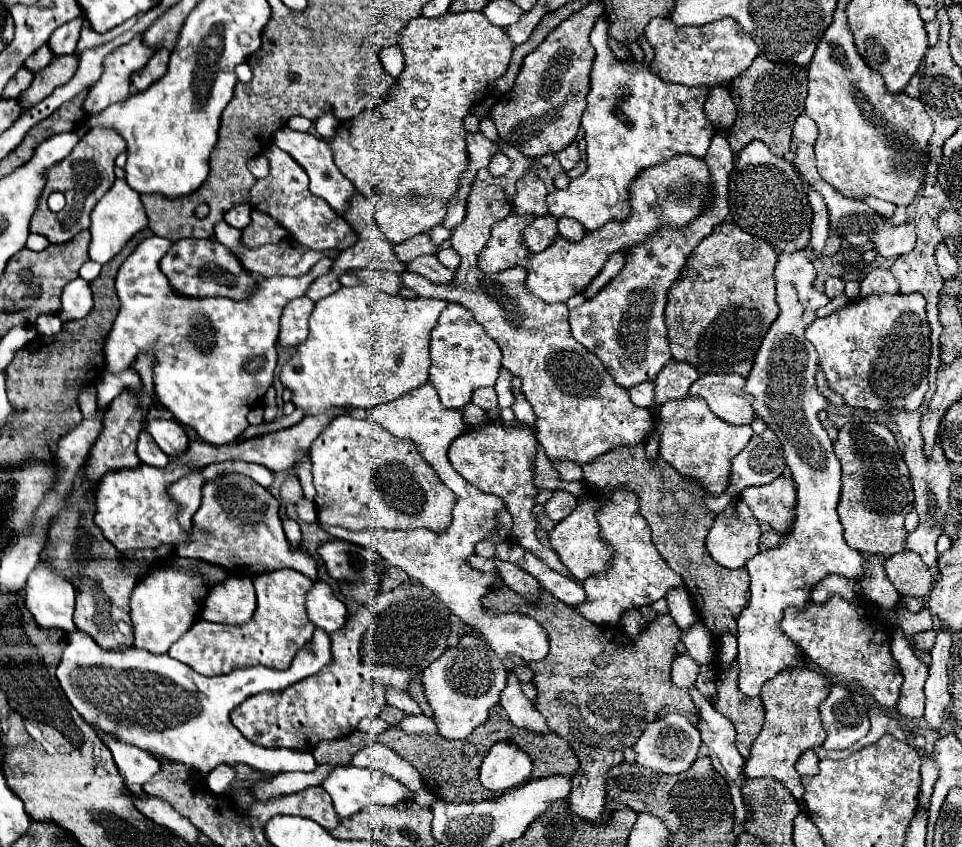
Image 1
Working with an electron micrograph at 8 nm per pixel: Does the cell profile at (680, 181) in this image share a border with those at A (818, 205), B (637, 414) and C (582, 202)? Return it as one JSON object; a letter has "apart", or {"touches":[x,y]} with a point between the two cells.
{"A":"apart","B":{"touches":[534,294]},"C":{"touches":[631,183]}}

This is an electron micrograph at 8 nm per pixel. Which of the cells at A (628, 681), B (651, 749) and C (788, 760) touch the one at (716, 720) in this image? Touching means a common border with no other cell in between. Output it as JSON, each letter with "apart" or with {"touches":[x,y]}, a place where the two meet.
{"A":{"touches":[693,702]},"B":{"touches":[700,735]},"C":{"touches":[744,769]}}

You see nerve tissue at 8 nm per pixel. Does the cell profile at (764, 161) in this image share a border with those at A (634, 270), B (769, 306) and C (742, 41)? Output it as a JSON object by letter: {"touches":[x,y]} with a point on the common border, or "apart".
{"A":{"touches":[727,188]},"B":{"touches":[754,235]},"C":"apart"}

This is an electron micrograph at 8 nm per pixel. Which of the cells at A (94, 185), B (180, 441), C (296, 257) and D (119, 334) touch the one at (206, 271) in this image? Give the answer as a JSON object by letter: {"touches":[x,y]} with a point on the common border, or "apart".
{"A":"apart","B":"apart","C":{"touches":[235,256]},"D":{"touches":[192,296]}}

